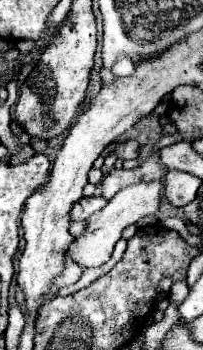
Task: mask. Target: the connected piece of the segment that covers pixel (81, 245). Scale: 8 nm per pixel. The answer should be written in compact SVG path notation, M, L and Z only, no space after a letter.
M154 181L154 183L136 183L136 185L130 185L126 189L122 189L120 193L116 193L108 205L104 209L100 209L98 213L90 215L86 219L86 229L80 237L76 237L72 243L70 243L70 249L66 249L66 257L70 257L74 263L78 263L82 269L88 269L88 267L98 267L98 265L104 265L110 255L112 255L112 249L116 245L116 241L120 239L122 231L132 225L132 223L138 223L140 219L148 217L148 215L154 215L158 211L158 205L160 205L160 193L162 193L162 183L160 181Z

